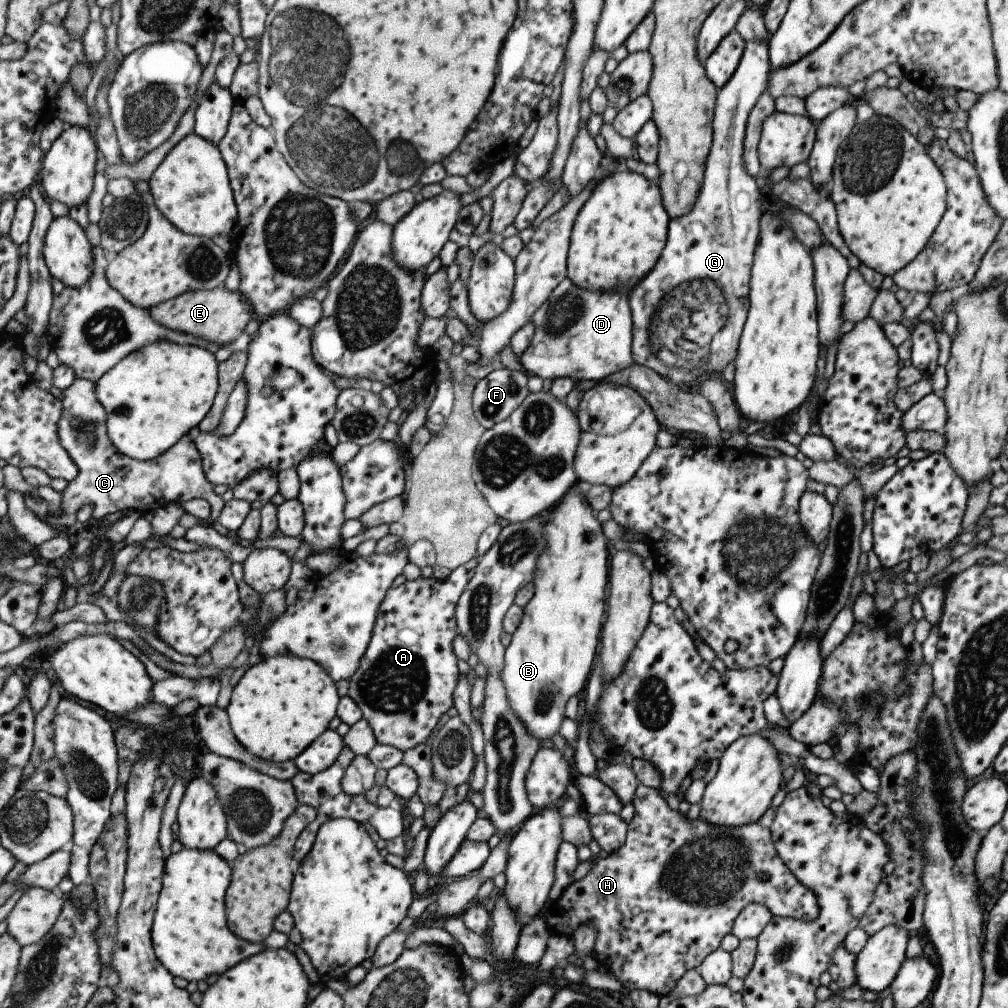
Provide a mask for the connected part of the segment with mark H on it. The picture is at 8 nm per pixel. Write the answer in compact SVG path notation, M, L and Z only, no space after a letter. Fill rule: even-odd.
M638 783L632 800L634 813L627 824L627 834L625 842L615 852L609 853L606 858L592 862L590 871L580 880L573 881L559 898L556 898L548 909L541 916L544 920L549 935L572 936L572 932L583 922L590 922L596 930L596 940L591 950L592 956L599 965L605 966L613 976L620 982L621 986L628 991L633 989L646 990L652 992L658 997L667 995L674 989L676 982L689 969L695 969L701 964L701 961L710 953L719 947L719 942L725 934L729 934L734 918L749 903L759 903L763 905L772 914L772 916L791 917L801 919L802 921L813 920L818 913L818 904L815 895L811 890L805 888L796 878L788 871L786 865L775 852L770 830L761 824L754 822L738 827L724 827L709 824L703 817L696 817L694 820L688 820L684 814L672 810L665 803L660 792L657 789L644 786ZM761 874L767 876L767 880L759 878Z

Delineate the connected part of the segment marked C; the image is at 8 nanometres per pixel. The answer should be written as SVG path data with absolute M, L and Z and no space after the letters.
M77 378L77 380L67 389L62 391L62 415L58 422L58 433L62 439L62 447L66 448L73 460L78 464L80 473L73 483L68 483L61 492L62 505L60 513L54 515L47 512L46 520L51 524L67 528L77 522L77 512L89 504L92 507L93 518L102 519L111 512L121 512L121 510L137 511L140 514L145 512L156 512L170 504L177 503L184 505L193 499L205 499L211 503L213 508L211 524L216 526L218 516L222 513L226 502L223 502L221 495L215 492L214 484L206 477L204 462L197 448L196 442L191 440L191 436L186 434L174 447L165 452L157 459L140 461L119 450L118 446L111 440L108 432L108 419L110 416L99 400L96 382L91 379Z

